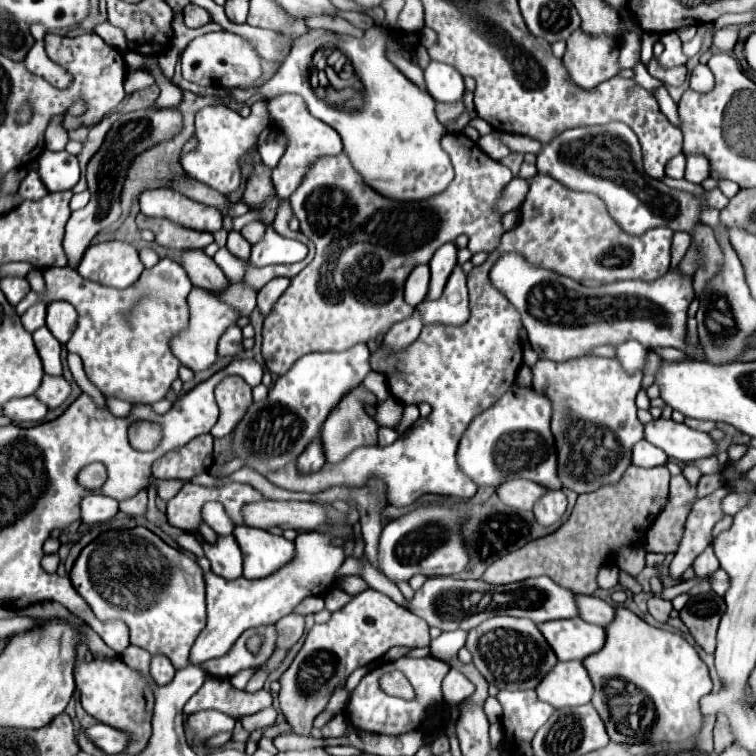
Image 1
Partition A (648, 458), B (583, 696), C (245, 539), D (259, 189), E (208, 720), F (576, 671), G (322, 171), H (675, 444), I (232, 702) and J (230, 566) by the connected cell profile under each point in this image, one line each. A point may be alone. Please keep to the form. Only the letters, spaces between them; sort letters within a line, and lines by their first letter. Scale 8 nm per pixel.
A
B F
C
D
E
G
H
I
J

